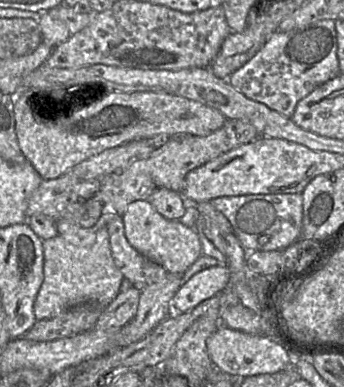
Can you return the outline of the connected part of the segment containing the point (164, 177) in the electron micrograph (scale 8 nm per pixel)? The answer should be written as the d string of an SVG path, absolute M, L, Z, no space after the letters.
M227 119L221 128L206 136L192 134L171 136L152 151L148 158L148 170L156 187L183 193L184 181L188 172L239 145L255 140L259 136L258 131L250 122L241 119Z

